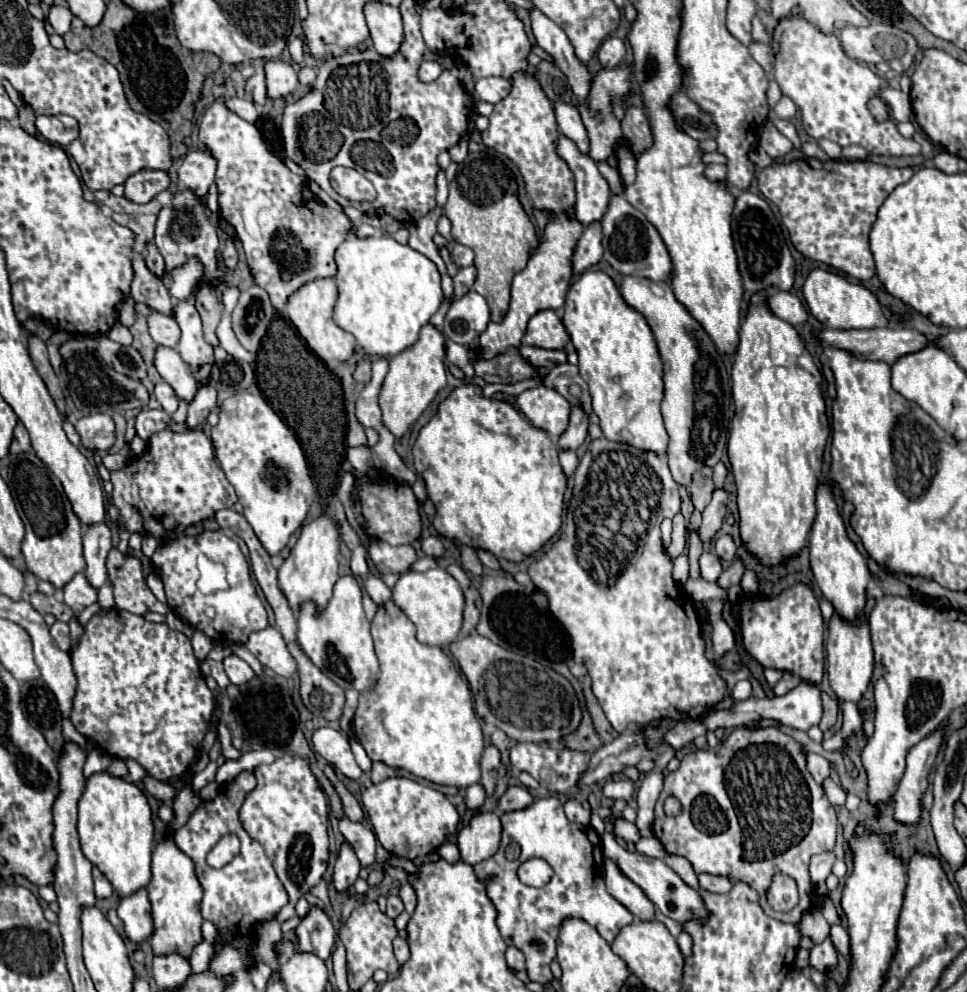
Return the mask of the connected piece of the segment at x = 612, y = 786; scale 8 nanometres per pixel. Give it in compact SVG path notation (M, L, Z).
M607 780L605 786L603 786L603 794L607 798L631 800L631 796L633 796L633 782L631 780Z

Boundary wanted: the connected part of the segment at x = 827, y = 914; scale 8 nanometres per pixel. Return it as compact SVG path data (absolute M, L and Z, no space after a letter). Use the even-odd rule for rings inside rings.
M829 897L825 899L825 902L821 908L821 913L830 925L841 924L841 919Z

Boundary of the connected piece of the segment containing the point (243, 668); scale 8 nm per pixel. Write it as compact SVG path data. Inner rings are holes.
M235 654L227 656L227 658L223 660L223 664L225 664L225 672L227 672L229 680L231 680L233 684L237 684L237 686L245 684L247 680L251 680L251 678L255 676L255 672L251 670L251 666L249 666L245 660L241 660L239 656L235 656Z

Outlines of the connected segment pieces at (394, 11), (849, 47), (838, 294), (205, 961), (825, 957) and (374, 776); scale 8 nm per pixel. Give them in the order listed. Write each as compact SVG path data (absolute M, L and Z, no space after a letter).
M367 2L363 6L363 12L375 50L381 56L393 56L403 42L403 24L399 8L383 2Z
M871 24L867 28L847 26L843 32L839 32L839 38L841 38L843 50L847 52L847 56L861 60L865 64L885 62L889 68L893 68L899 74L903 74L913 64L913 58L917 52L917 40L911 34L907 34L895 26L889 26L889 24Z
M813 270L803 286L803 298L809 306L809 312L825 326L825 328L841 328L841 330L869 330L887 326L887 318L877 302L877 298L861 284L853 284L839 274L831 274L827 270Z
M201 942L193 949L190 958L190 965L192 973L200 973L208 968L209 960L214 952L213 944L209 942Z
M825 938L823 944L813 946L811 950L811 966L815 966L819 972L825 972L827 966L837 964L837 950L831 942L831 938Z
M375 762L375 764L373 764L373 770L371 770L371 782L373 782L373 784L383 782L385 778L391 778L391 776L395 776L395 768L385 766L385 764L381 764L381 762Z

